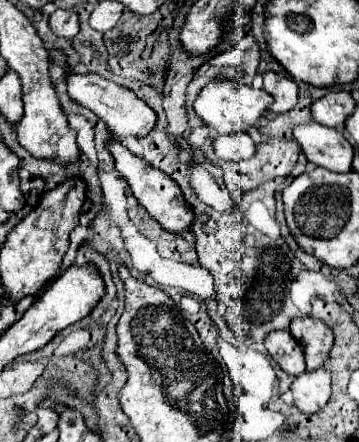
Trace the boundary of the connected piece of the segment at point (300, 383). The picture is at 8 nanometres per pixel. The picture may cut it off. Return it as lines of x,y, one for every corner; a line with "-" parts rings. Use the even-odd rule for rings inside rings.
322,366
316,372
302,372
292,382
294,406
304,414
322,410
330,398
330,370

